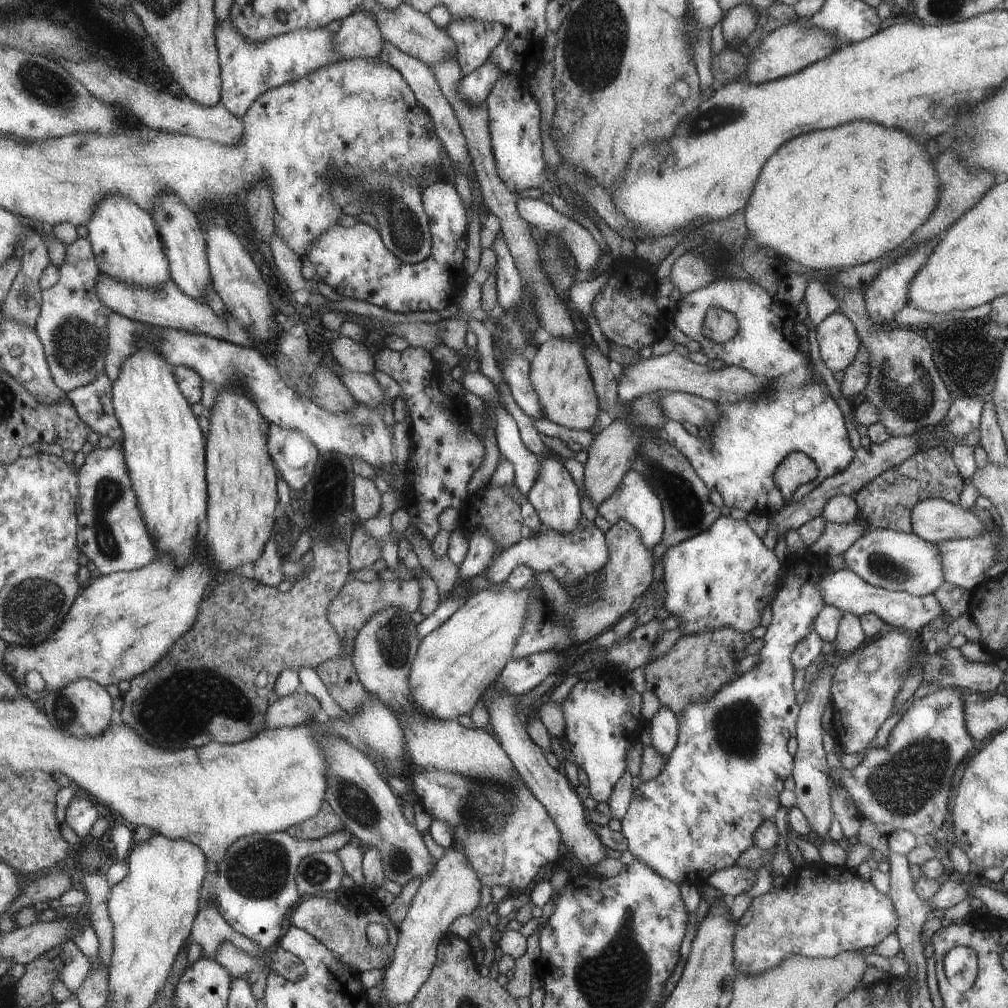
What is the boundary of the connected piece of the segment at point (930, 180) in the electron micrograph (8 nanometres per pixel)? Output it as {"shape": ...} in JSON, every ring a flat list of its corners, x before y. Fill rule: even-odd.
{"shape":[[858,120,858,122,850,122,846,126,838,126,838,128,832,128,832,130,802,134,802,136,797,136,794,140,785,142,785,144,786,146,781,146,782,150,778,149,766,161,765,168,762,169,761,176,758,177,757,184,753,188,754,196,749,198,746,210,744,210,746,226,752,240,758,246,766,246,769,250,782,254,781,256,788,258,790,262,806,266,808,272,812,270,836,270,836,268,845,269,886,256,892,250,896,250,902,242,906,242,908,238,912,237,914,230,920,228,929,220,930,214,937,209,938,201,941,200,941,188,938,190,938,176,932,168,932,162,930,162,926,150,900,130,884,128,884,126,874,124,874,122]]}

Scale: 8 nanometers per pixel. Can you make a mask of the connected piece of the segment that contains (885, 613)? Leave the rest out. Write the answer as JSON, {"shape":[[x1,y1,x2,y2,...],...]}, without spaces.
{"shape":[[849,569,826,574,817,583,817,590,820,591,821,600,826,605,834,606,842,612,853,613,858,617,865,613,873,613,884,623,888,623,894,628,913,632,927,629,928,624,933,622,943,611,934,593,924,597,916,597,903,591,888,591,887,589,870,585]]}

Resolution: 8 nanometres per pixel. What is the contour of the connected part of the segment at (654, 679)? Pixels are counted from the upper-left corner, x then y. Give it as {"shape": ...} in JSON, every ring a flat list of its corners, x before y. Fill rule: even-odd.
{"shape":[[730,626,718,630,700,631,700,634,682,635,676,644,666,652,643,666,647,690,654,692,661,706,679,715,693,702,708,702,726,684,730,674,736,676,736,664,742,658,742,648,753,642,751,632,737,632],[710,634,712,634,712,662,710,662]]}

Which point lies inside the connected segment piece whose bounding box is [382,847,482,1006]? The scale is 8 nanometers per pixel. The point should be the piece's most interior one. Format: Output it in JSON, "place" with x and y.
{"place":[452,889]}

